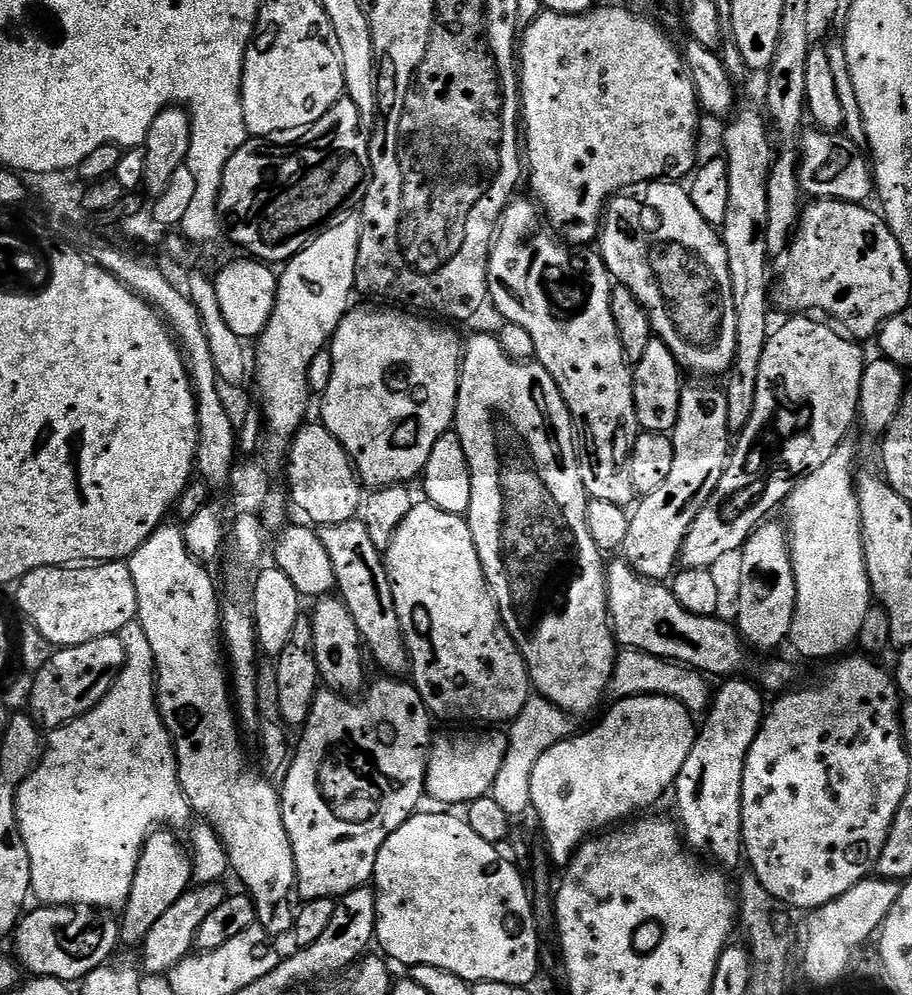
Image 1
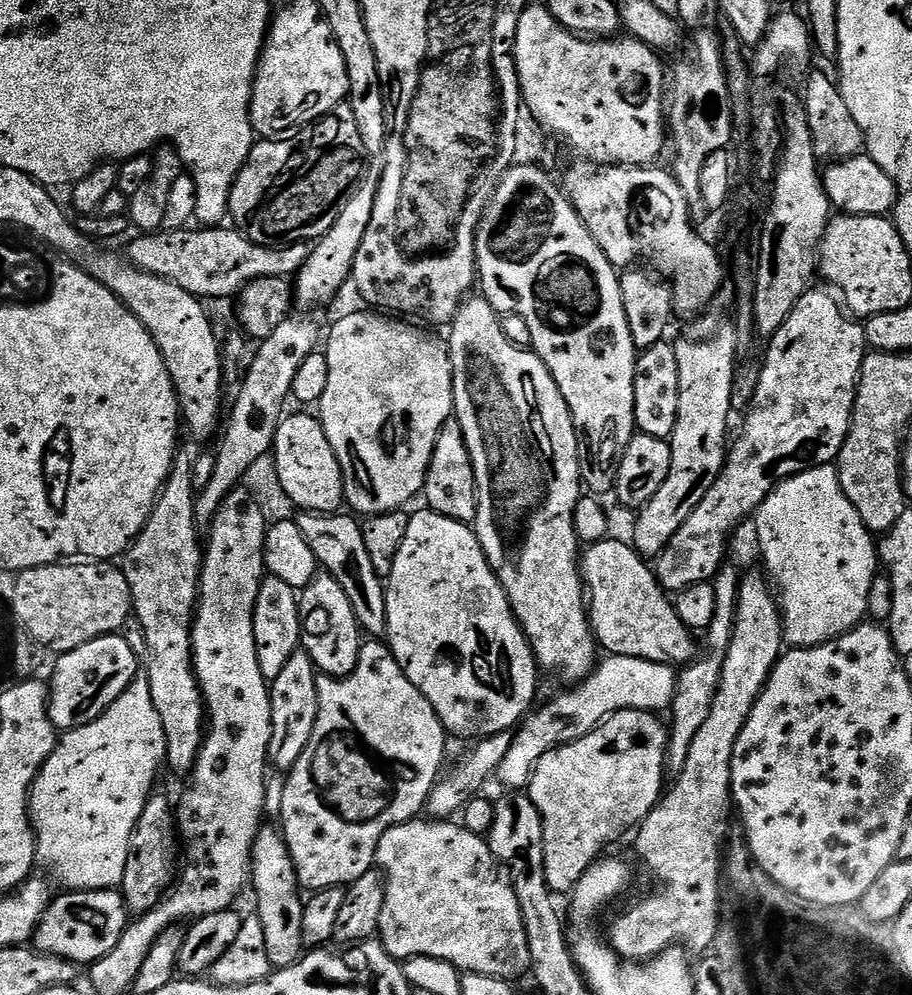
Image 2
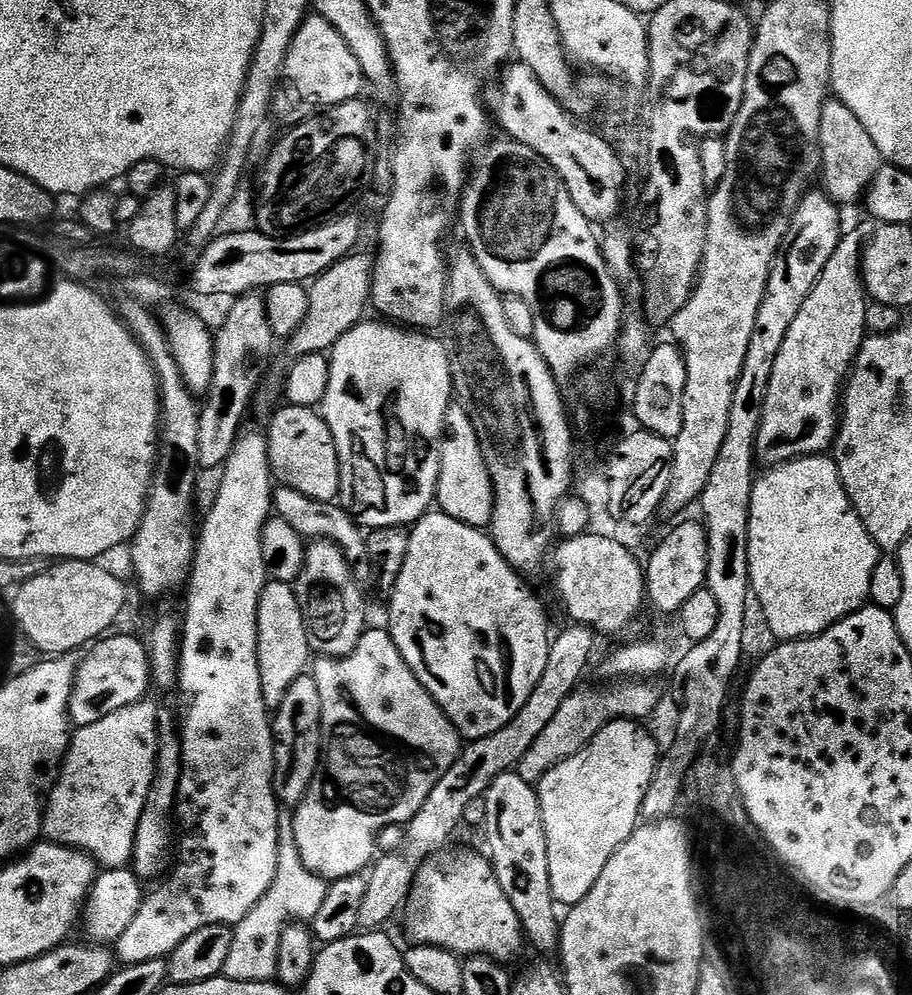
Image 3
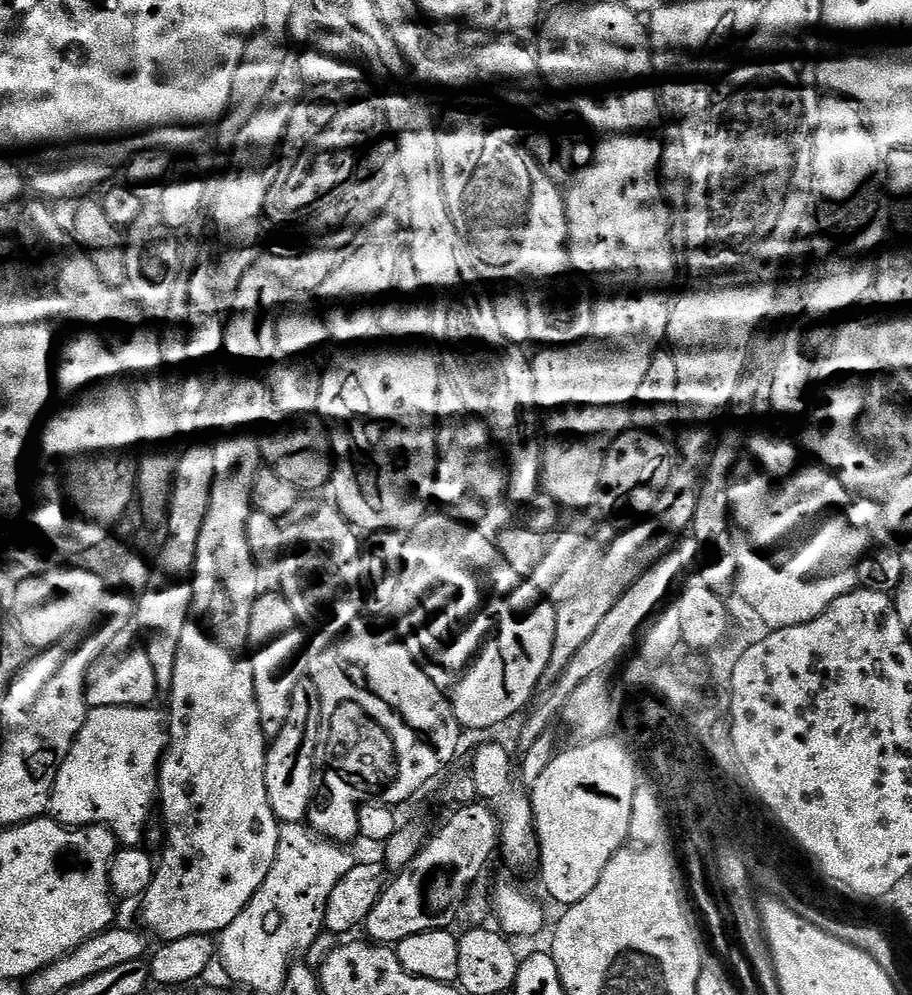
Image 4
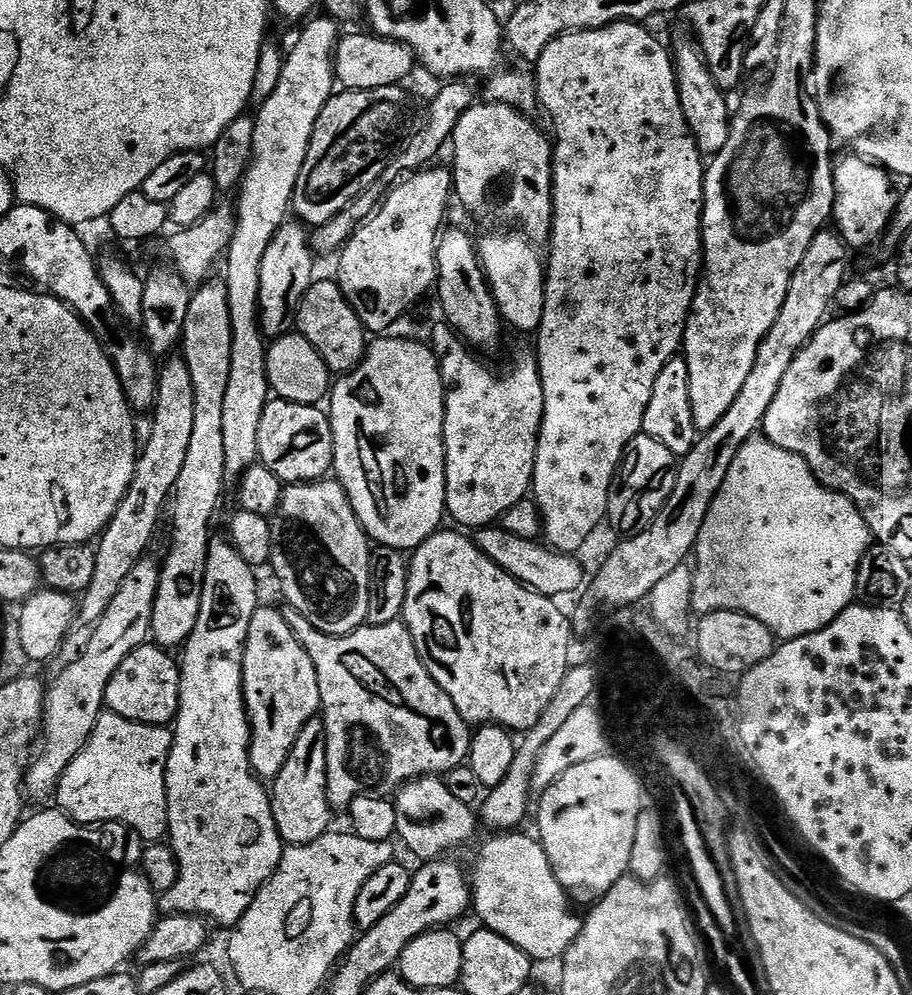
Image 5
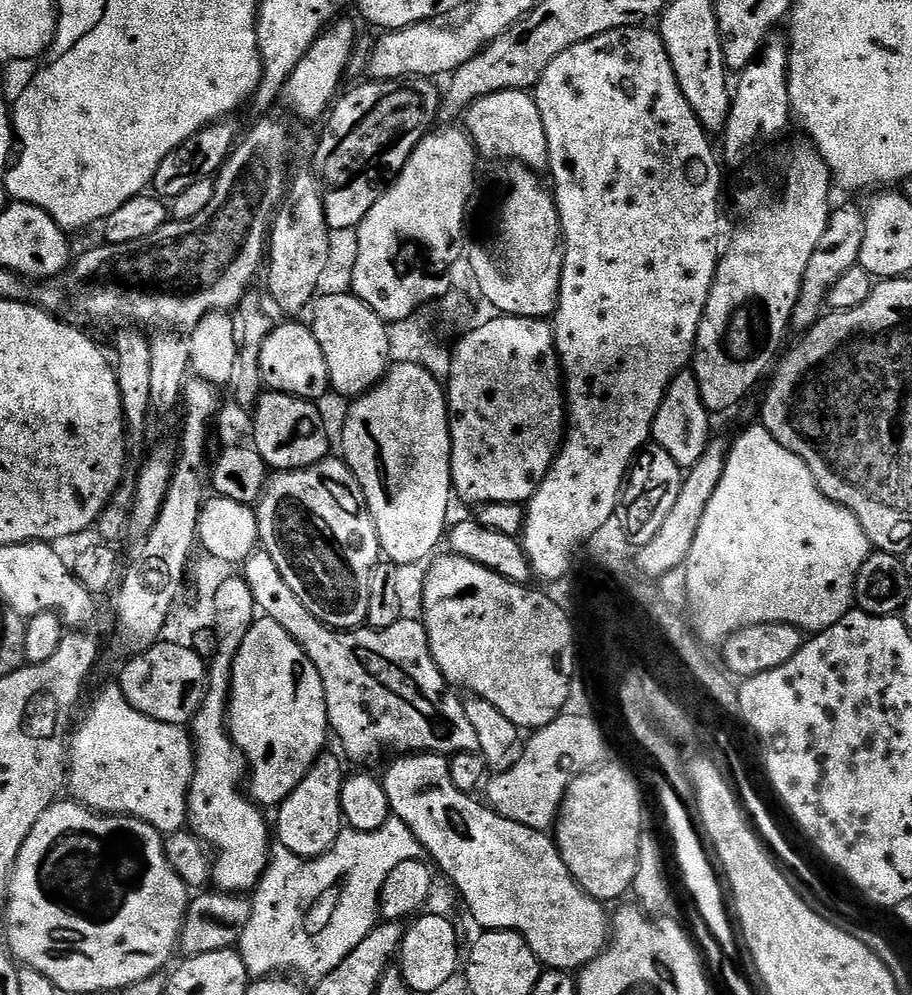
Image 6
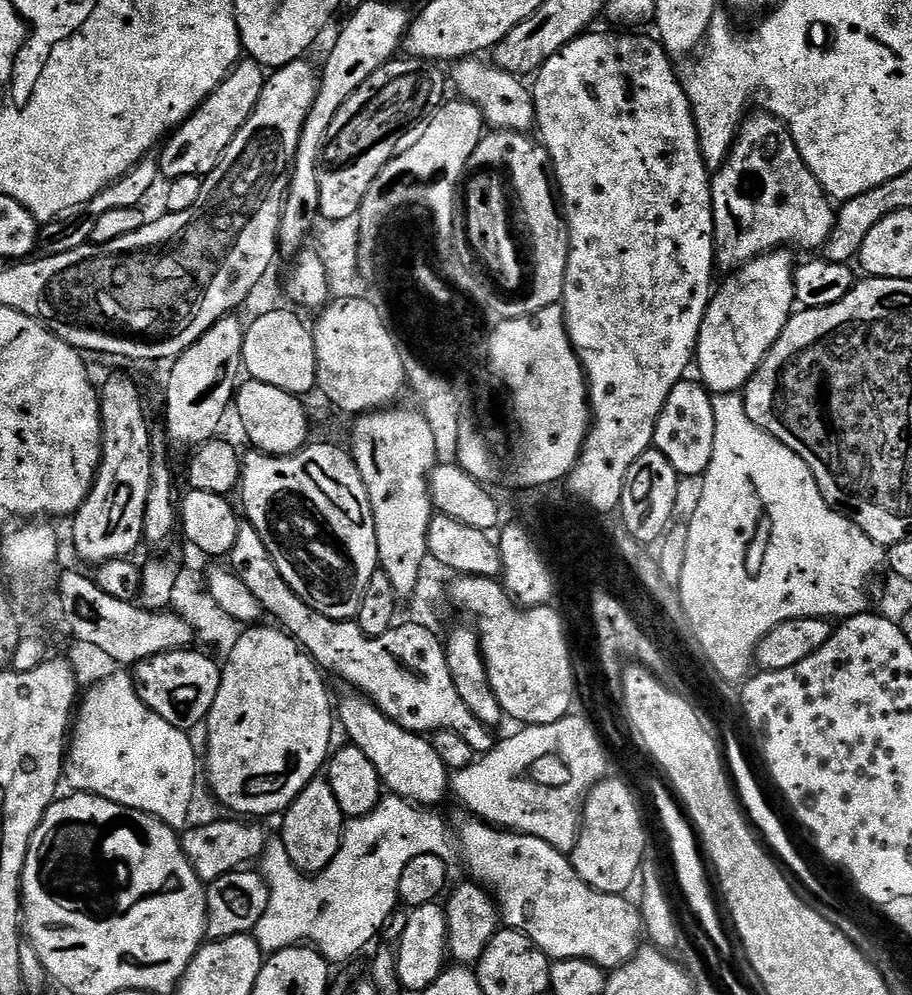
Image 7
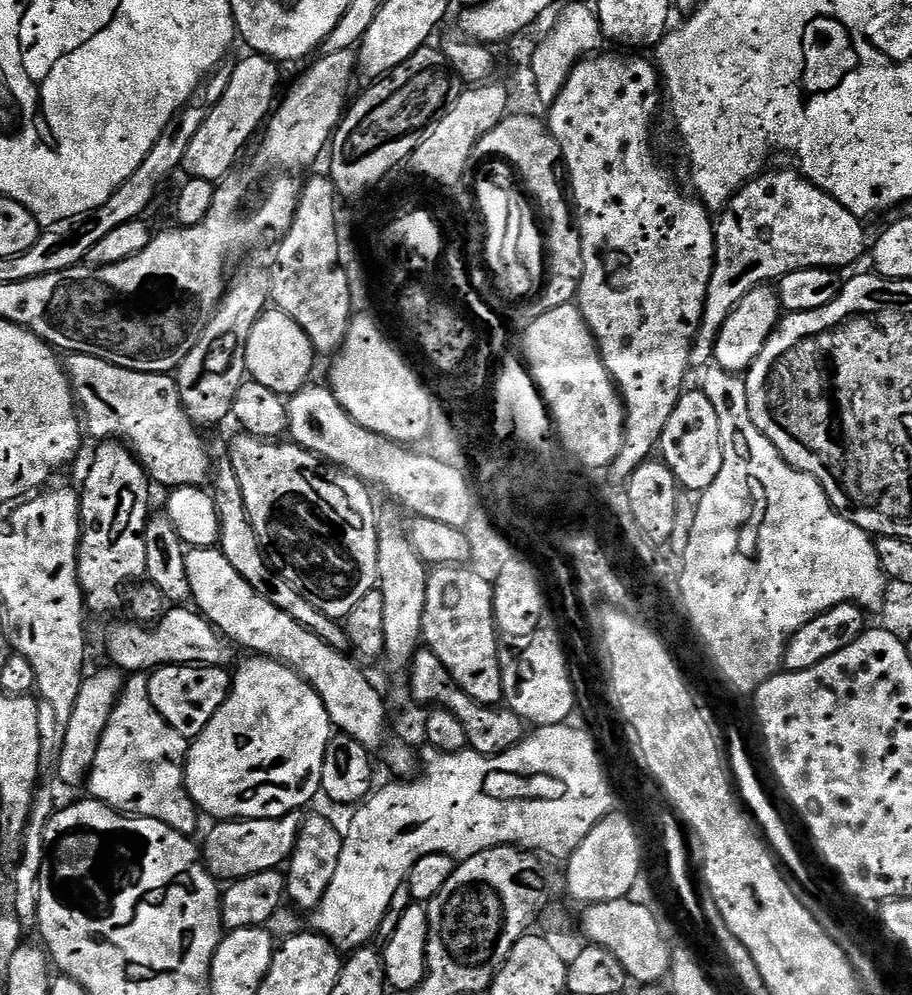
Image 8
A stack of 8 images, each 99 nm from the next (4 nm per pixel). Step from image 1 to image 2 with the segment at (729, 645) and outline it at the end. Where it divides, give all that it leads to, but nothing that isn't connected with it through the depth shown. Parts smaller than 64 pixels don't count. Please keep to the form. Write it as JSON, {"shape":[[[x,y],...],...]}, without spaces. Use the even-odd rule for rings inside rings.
{"shape":[[[611,539],[589,544],[583,549],[580,571],[584,578],[586,607],[588,619],[592,621],[592,635],[596,637],[597,645],[607,655],[642,658],[650,662],[673,666],[687,666],[697,659],[697,637],[691,628],[685,626],[682,618],[678,618],[676,605],[670,599],[669,593],[665,592],[658,582],[649,561],[641,556],[633,545]]]}

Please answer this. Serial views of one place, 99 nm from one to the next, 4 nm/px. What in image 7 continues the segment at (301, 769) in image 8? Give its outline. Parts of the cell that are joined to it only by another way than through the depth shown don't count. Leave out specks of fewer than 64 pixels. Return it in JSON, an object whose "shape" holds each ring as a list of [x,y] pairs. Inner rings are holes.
{"shape":[[[260,627],[241,631],[238,644],[223,661],[218,694],[206,721],[208,784],[213,794],[232,811],[229,813],[244,818],[284,813],[306,785],[321,775],[330,756],[332,724],[334,728],[334,700],[332,704],[316,661],[279,627]]]}

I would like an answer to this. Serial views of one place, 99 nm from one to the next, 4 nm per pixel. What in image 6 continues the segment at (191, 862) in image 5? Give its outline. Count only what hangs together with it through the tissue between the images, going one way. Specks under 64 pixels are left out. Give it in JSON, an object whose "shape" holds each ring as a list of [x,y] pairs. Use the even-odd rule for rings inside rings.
{"shape":[[[233,574],[219,587],[214,598],[214,610],[216,653],[212,660],[210,656],[207,665],[208,683],[200,708],[190,721],[196,765],[188,787],[186,824],[193,836],[203,841],[211,851],[212,848],[216,851],[216,860],[214,856],[210,864],[211,883],[221,892],[248,894],[260,883],[268,869],[270,824],[264,821],[260,813],[263,811],[242,791],[246,761],[228,735],[228,698],[232,691],[232,663],[236,660],[253,620],[257,619],[258,609],[250,594],[250,586],[246,586],[239,575]]]}

